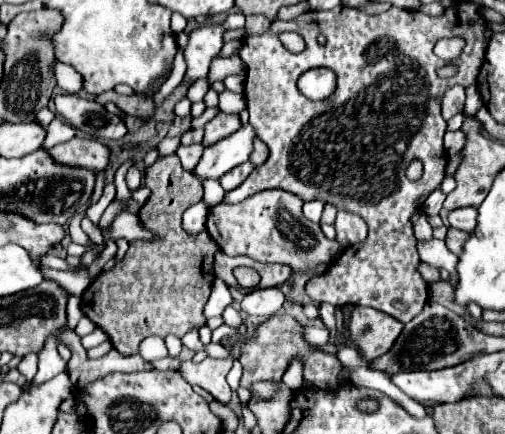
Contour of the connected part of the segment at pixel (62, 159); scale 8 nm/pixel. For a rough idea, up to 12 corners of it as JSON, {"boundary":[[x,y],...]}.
{"boundary":[[79,138],[49,152],[61,166],[99,176],[109,150],[99,140]]}

